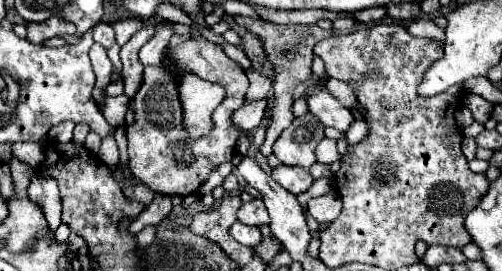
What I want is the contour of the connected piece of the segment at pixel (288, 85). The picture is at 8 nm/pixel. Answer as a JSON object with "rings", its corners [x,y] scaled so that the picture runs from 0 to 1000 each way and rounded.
{"rings":[[[470,63],[466,70],[470,92],[478,100],[490,100],[498,107],[502,122],[510,122],[526,173],[530,173],[530,196],[534,196],[534,218],[542,225],[546,240],[546,269],[550,269],[550,292],[546,292],[546,328],[542,328],[542,351],[546,351],[546,402],[542,402],[542,446],[538,446],[538,469],[530,483],[530,513],[518,542],[518,565],[526,579],[538,579],[542,572],[542,535],[546,520],[554,513],[554,498],[586,446],[586,417],[582,417],[582,343],[590,328],[594,306],[610,299],[618,277],[622,277],[622,210],[625,210],[625,166],[649,137],[665,137],[661,114],[645,114],[637,107],[633,92],[546,92],[546,85],[534,85],[534,77],[510,77],[510,70],[498,70],[498,63]]]}

